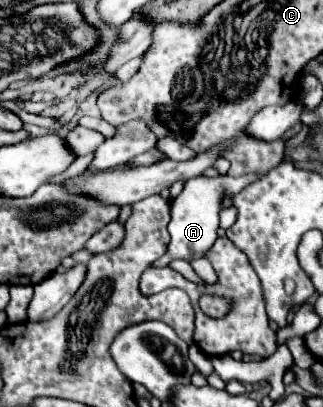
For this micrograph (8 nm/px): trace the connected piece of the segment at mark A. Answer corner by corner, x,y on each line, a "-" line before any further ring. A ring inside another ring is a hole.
244,174
244,178
232,178
232,176
216,176
216,178
206,178
206,176
196,176
190,178
176,198
172,202
172,220
168,224
168,232
172,236
166,254
162,260
166,260
166,266
174,260
186,260
192,262
194,258
204,258
206,252
212,248
216,242
216,230
218,230
218,212
220,212
220,194
222,190
228,190
228,194
238,194
244,190
248,184
260,180
260,174

